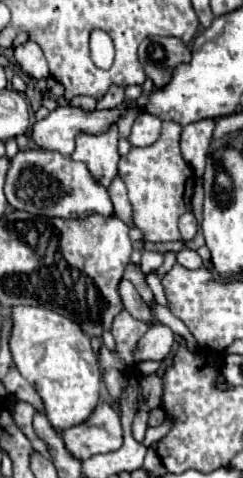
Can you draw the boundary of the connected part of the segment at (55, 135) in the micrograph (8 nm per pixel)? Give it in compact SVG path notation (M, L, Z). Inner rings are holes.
M123 102L121 106L117 108L111 108L111 110L83 110L83 108L77 108L77 106L71 106L71 104L65 104L65 106L59 106L57 110L53 110L45 120L39 120L35 122L33 126L33 140L37 142L37 146L45 148L45 150L55 150L55 152L61 152L63 156L71 156L73 150L75 150L75 138L77 138L77 132L81 134L95 134L99 130L99 134L107 132L113 124L119 122L119 118L127 112L129 104Z

